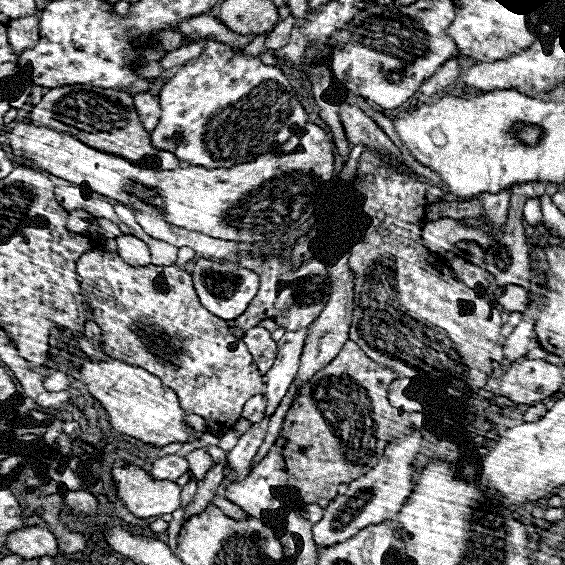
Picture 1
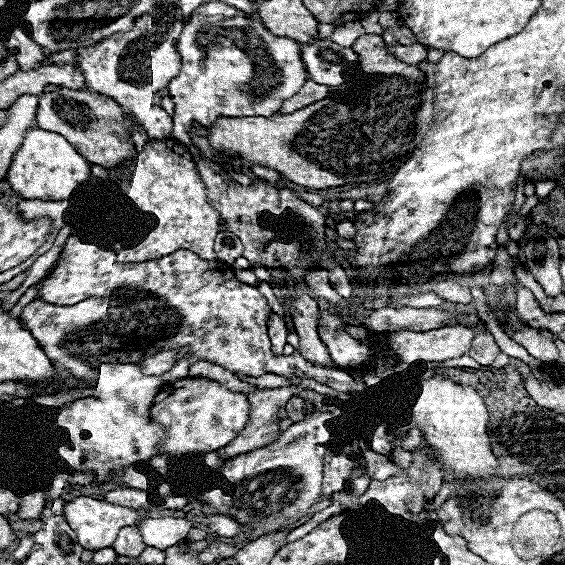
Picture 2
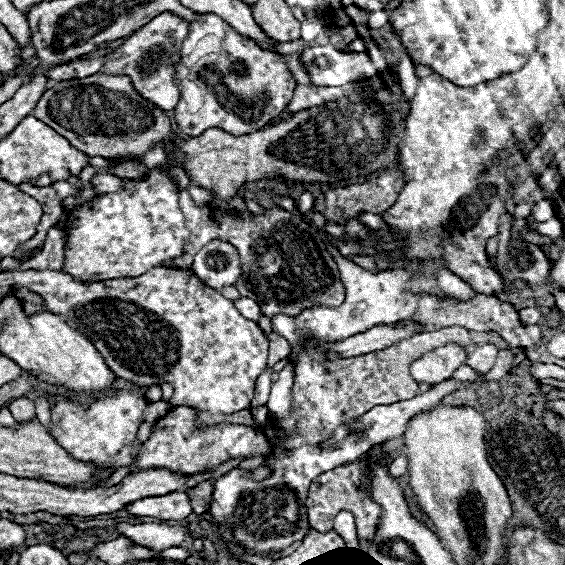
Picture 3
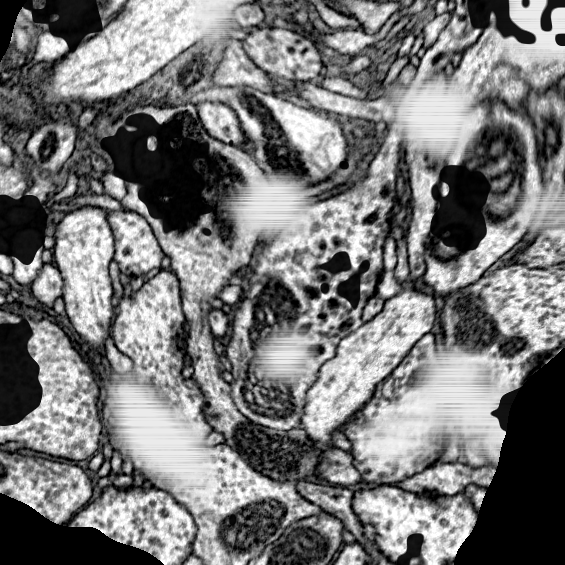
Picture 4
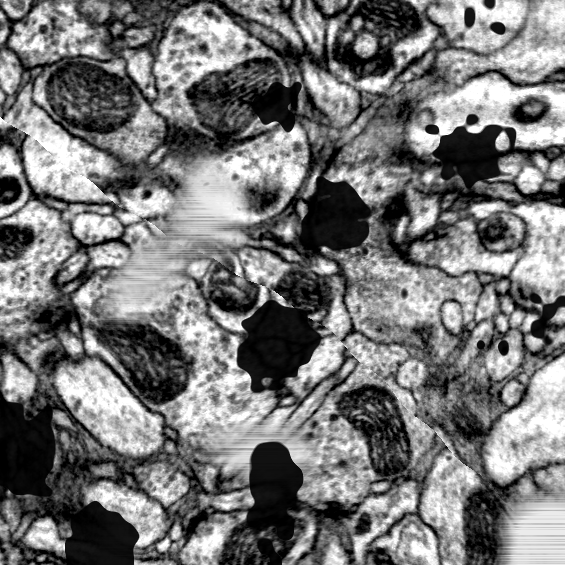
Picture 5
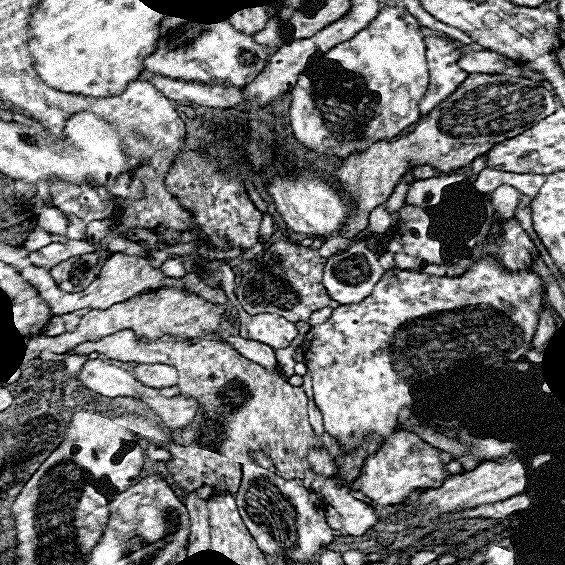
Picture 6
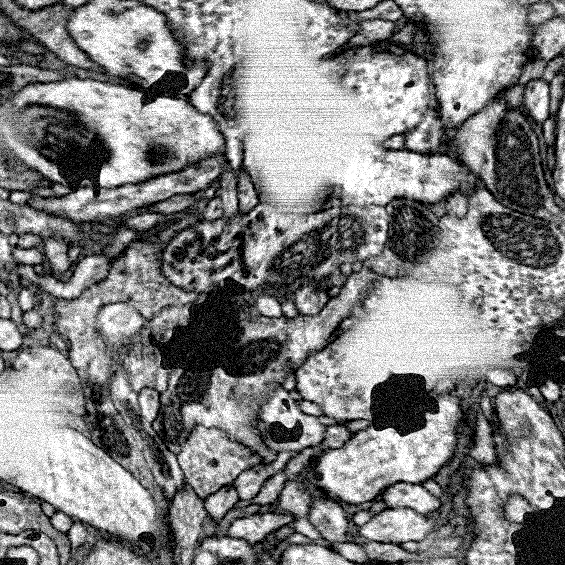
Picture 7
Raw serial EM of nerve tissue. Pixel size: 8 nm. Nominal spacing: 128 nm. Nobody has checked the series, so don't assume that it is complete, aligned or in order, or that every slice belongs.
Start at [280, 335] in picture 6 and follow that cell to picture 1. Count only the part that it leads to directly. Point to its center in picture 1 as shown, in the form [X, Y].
[281, 375]

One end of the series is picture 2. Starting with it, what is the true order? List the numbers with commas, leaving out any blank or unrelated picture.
2, 3, 6, 5, 1, 7, 4

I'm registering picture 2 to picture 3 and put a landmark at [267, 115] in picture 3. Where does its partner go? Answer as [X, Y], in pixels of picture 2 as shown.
[273, 105]

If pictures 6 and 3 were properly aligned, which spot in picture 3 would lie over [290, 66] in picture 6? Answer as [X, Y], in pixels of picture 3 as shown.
[295, 69]

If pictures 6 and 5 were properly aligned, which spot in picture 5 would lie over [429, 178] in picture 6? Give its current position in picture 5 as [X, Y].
[142, 170]

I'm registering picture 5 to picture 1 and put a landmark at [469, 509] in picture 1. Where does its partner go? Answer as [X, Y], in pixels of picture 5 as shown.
[475, 521]

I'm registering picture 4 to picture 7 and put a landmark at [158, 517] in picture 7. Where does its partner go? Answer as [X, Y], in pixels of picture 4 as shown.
[125, 73]

